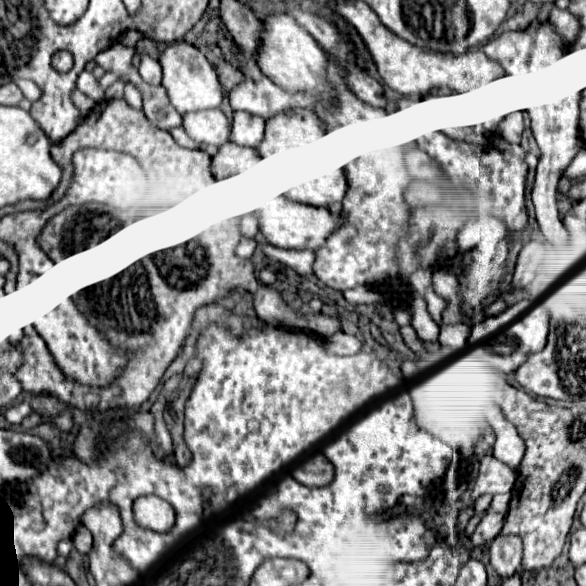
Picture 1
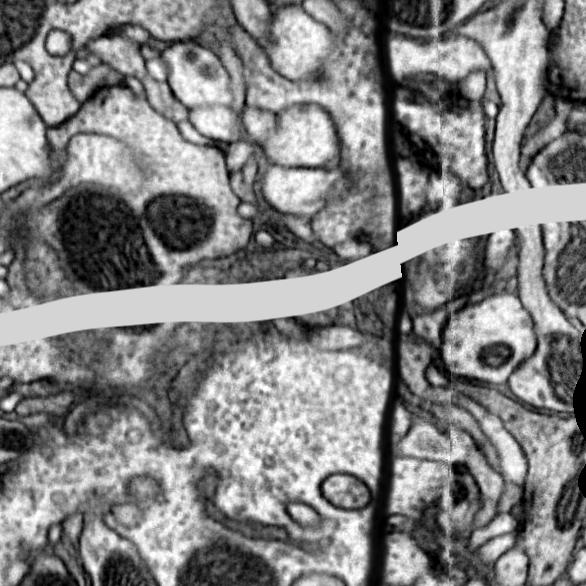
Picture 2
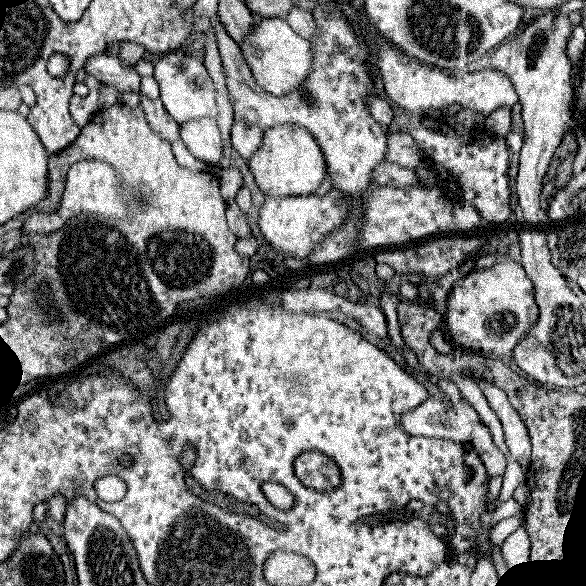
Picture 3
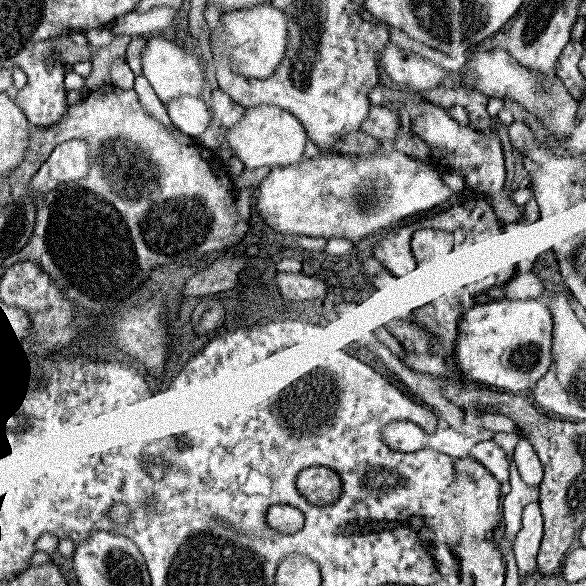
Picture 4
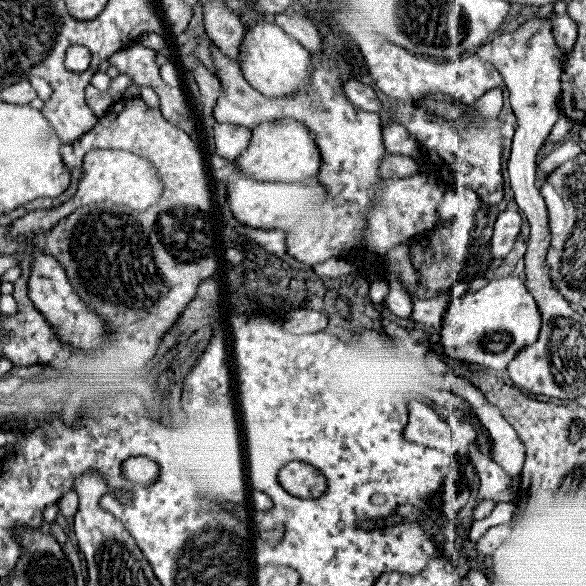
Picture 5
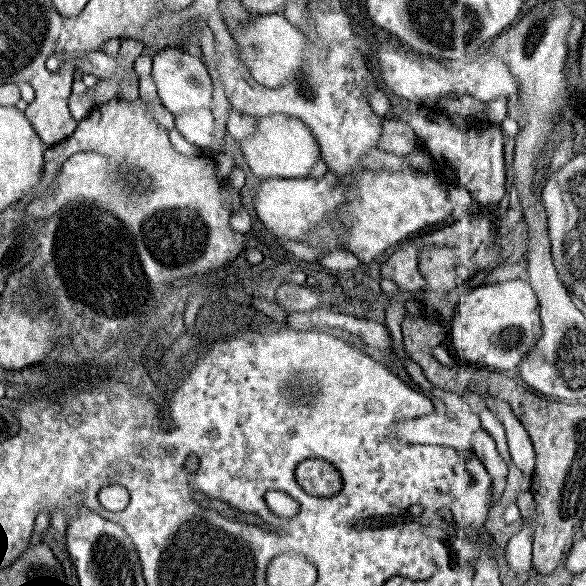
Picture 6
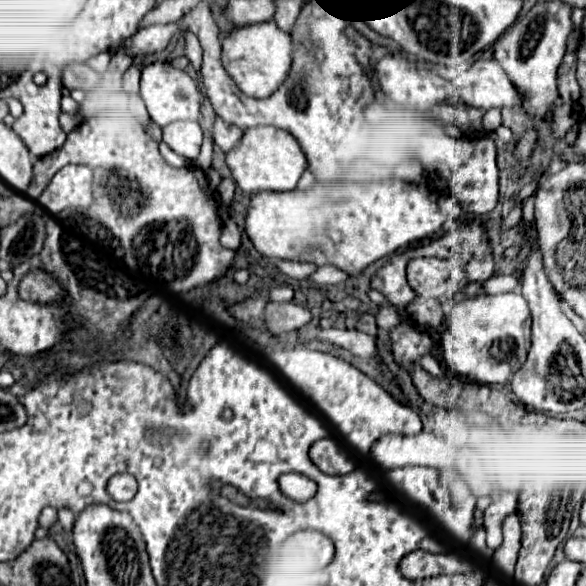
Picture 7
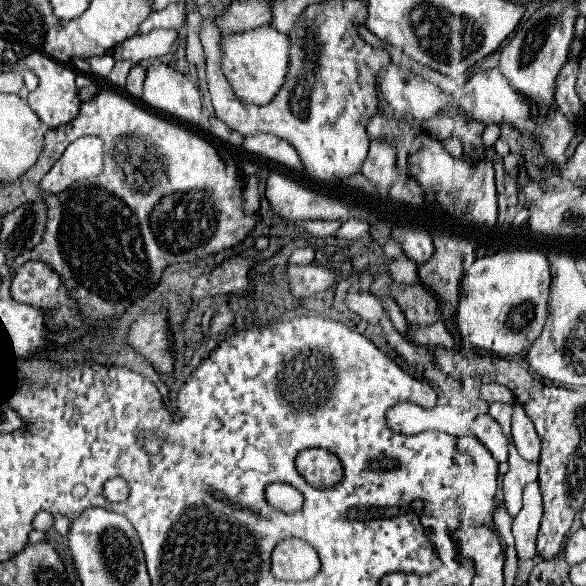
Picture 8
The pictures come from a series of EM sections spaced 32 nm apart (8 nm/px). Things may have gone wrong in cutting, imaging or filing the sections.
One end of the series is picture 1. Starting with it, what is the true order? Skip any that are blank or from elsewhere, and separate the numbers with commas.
1, 5, 2, 3, 6, 7, 8, 4

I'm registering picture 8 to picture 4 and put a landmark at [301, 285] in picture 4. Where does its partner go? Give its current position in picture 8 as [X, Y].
[312, 276]

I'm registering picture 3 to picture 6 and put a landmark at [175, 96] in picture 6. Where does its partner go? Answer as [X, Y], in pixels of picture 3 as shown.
[176, 100]

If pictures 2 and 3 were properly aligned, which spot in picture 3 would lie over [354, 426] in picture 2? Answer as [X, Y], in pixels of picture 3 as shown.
[328, 398]

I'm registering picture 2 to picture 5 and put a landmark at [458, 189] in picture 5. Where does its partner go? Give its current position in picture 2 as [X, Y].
[442, 172]

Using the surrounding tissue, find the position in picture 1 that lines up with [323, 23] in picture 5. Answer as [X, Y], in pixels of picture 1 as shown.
[332, 15]

